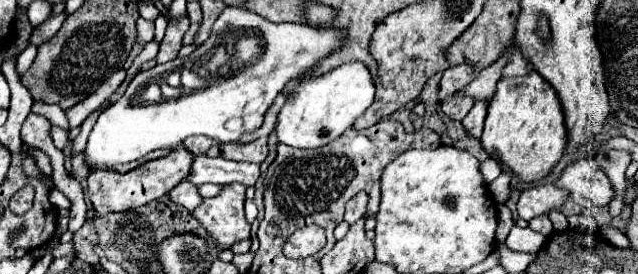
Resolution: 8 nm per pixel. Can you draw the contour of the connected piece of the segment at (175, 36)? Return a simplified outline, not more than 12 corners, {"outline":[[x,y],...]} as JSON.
{"outline":[[187,17],[169,23],[161,41],[157,63],[177,57],[183,33],[189,27]]}

